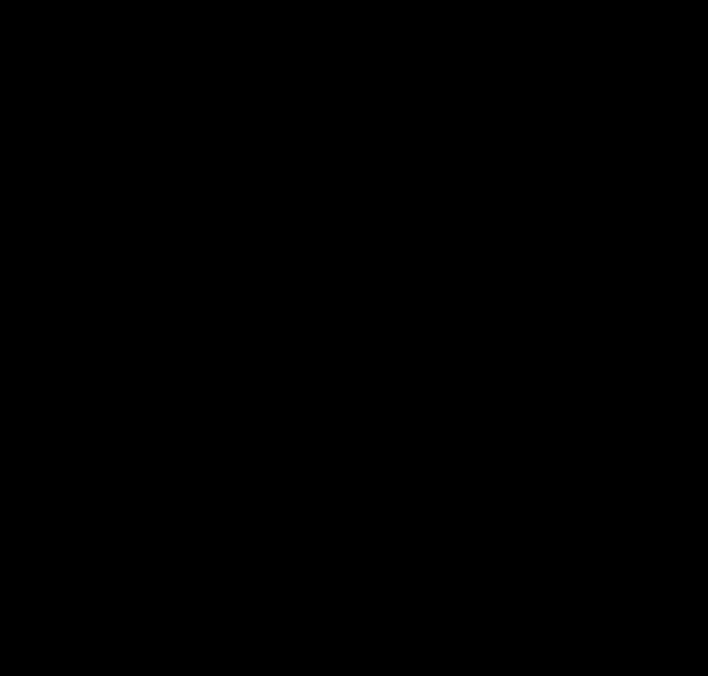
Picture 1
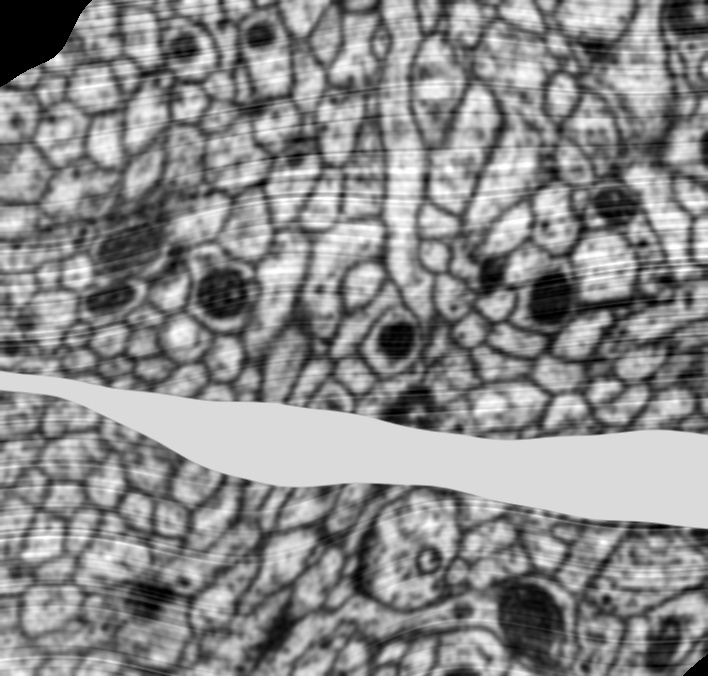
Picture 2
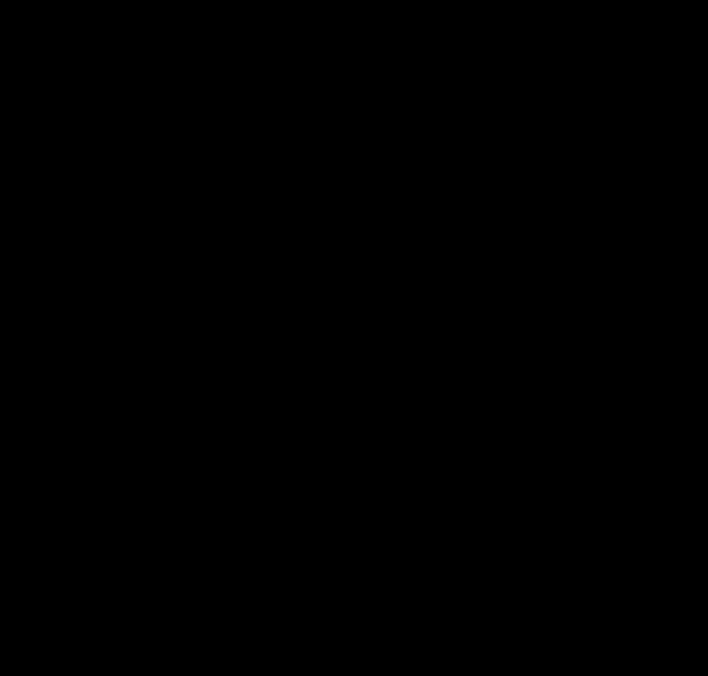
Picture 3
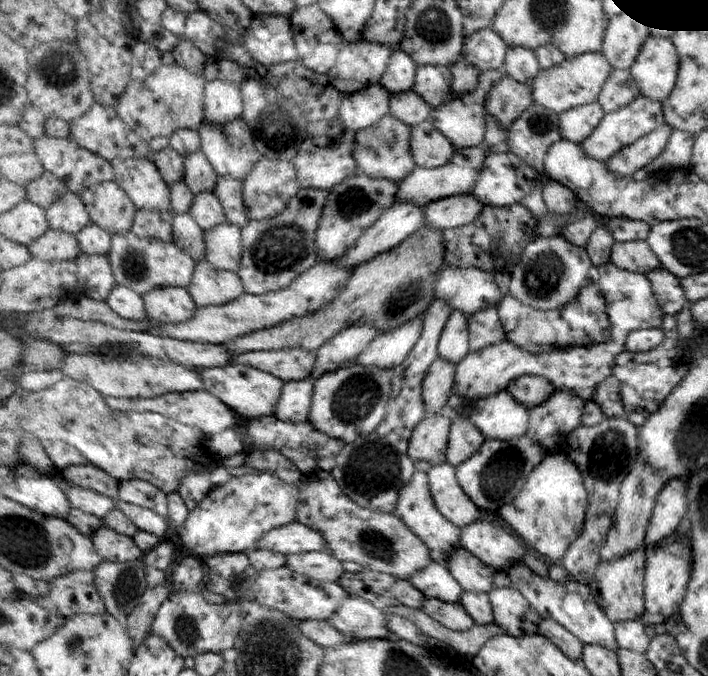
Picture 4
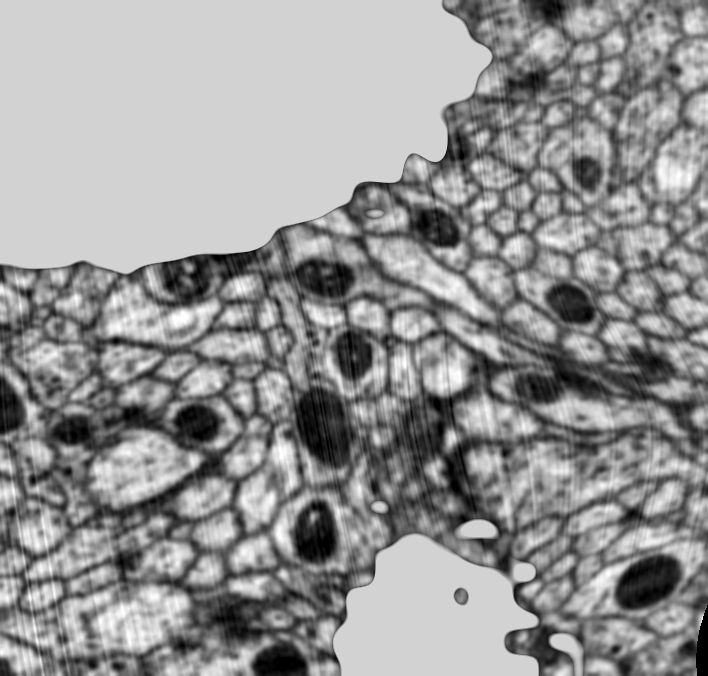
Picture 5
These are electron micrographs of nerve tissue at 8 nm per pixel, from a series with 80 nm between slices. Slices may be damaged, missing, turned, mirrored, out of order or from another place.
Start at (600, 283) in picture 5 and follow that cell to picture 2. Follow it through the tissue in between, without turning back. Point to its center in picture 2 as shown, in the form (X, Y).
(70, 457)

